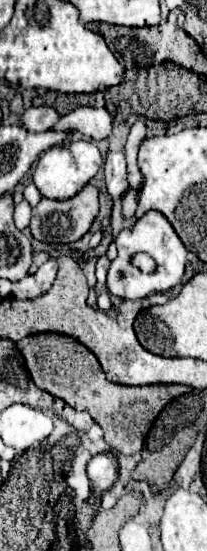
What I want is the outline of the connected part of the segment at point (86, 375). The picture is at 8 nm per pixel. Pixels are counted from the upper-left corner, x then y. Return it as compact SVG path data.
M37 333L17 341L19 351L25 357L25 365L31 373L33 383L51 393L57 399L63 399L77 411L89 411L93 421L105 431L105 443L123 453L135 455L143 449L145 435L149 433L155 417L161 409L175 397L187 393L191 387L185 385L153 385L153 387L125 387L119 383L109 383L105 373L95 359L95 355L81 345L77 339L59 335L59 333Z

